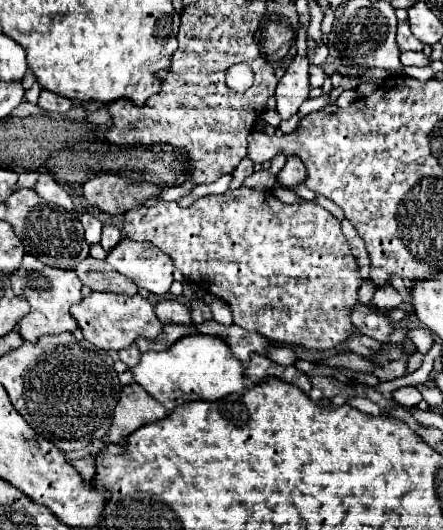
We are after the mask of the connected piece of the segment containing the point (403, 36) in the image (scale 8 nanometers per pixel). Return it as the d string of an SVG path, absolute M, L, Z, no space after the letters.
M407 21L399 23L399 27L397 27L397 45L399 45L401 53L405 53L405 51L423 51L423 43L413 37Z

